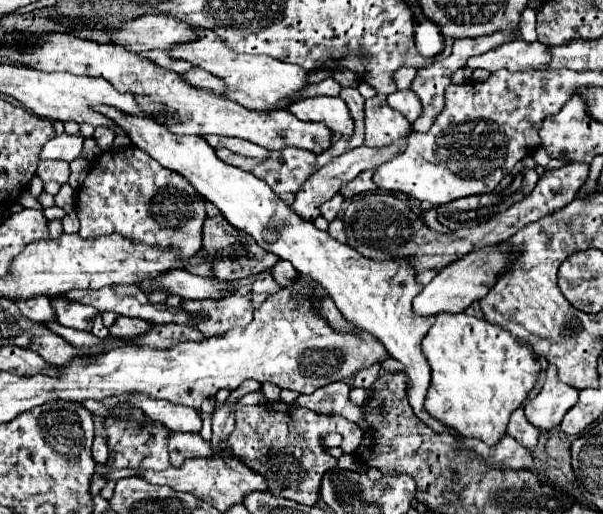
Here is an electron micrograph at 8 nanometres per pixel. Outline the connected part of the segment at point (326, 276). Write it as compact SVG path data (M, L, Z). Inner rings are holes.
M99 105L97 111L101 111L105 117L113 119L133 141L135 147L141 147L145 153L149 153L155 161L159 161L163 167L181 173L193 187L205 195L207 201L211 201L223 217L237 229L249 233L263 249L275 253L281 259L287 259L293 263L293 267L301 273L311 277L315 283L319 283L335 301L343 317L353 323L355 327L371 333L385 351L403 363L403 373L409 379L407 385L407 399L415 411L415 415L433 431L437 433L449 433L453 435L465 449L477 453L485 463L491 463L495 467L503 469L533 469L533 457L517 439L511 435L503 435L497 445L485 445L479 439L473 437L461 437L451 427L445 427L441 421L431 417L425 407L425 395L429 389L429 377L431 369L427 361L421 355L421 341L427 335L429 327L433 325L433 317L413 317L411 301L421 291L421 287L415 283L415 271L407 261L371 261L363 255L359 255L355 249L349 249L347 245L333 239L327 231L319 231L311 221L301 219L283 199L279 199L261 179L257 179L253 173L237 169L233 165L223 163L213 147L203 139L195 135L175 135L165 125L159 125L153 119L143 119L135 115L125 115L113 107ZM271 231L277 233L275 241L267 241L265 235Z

